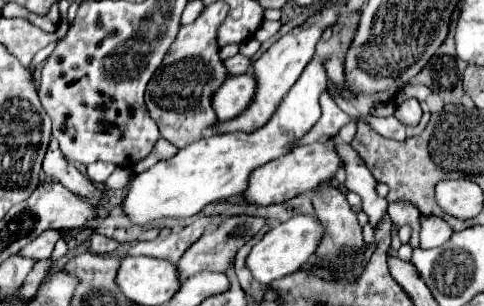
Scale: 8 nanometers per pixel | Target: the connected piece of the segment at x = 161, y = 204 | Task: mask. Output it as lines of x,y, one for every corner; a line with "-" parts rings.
312,59
294,87
278,105
266,127
254,133
234,133
234,135
212,135
204,137
166,161
158,161
154,167
138,173
128,189
128,195
120,203
124,215
136,225
150,225
158,219
188,219
200,213
208,203
224,201
232,195
242,195
246,189
246,177
254,167
260,167
272,159
286,155
294,147
294,141
306,135
314,123
320,119
318,97
326,89
326,69
324,59

